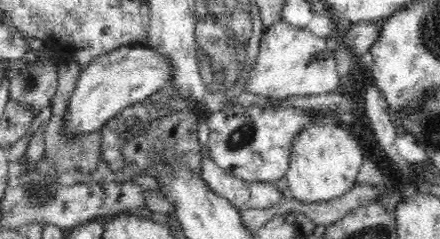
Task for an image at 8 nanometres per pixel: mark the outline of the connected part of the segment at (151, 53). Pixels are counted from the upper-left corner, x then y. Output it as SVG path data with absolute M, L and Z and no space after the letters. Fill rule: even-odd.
M147 44L122 45L99 54L81 71L67 111L66 130L71 136L99 133L104 123L123 109L145 103L162 90L171 89L175 68L171 58Z

